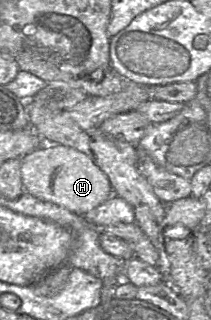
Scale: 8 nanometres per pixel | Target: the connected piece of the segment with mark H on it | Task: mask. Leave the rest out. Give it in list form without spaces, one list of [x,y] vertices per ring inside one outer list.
[[[46,143],[22,157],[21,179],[25,192],[79,216],[114,196],[107,176],[86,154],[58,144]]]

